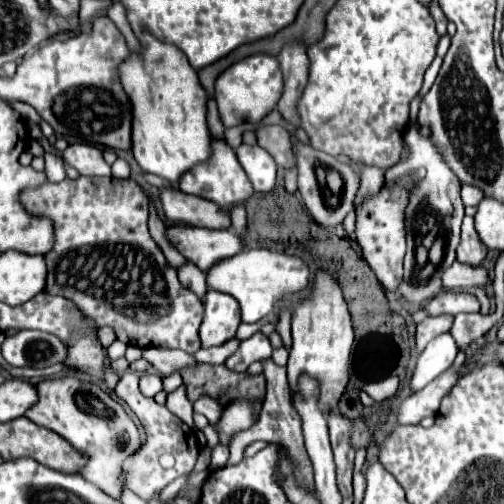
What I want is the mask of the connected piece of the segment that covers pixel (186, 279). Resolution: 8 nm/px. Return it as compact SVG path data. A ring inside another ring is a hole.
M186 262L180 270L178 270L178 280L184 284L184 288L190 288L200 300L202 296L206 296L206 276L202 274L202 270L198 270L194 264Z

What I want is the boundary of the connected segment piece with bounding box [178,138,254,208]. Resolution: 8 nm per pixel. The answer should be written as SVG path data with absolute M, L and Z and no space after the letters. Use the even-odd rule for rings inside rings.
M212 138L212 156L210 158L212 160L206 160L206 164L198 164L198 168L192 168L186 176L182 176L182 180L178 182L178 190L212 200L220 208L232 208L236 202L244 202L254 192L254 188L252 188L250 180L246 178L246 172L242 170L240 162L236 160L234 150L224 140Z

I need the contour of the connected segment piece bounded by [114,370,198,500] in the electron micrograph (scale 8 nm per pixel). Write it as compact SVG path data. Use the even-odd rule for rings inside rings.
M124 372L120 376L120 382L116 386L116 396L122 398L130 410L138 416L138 420L144 424L146 440L140 444L138 452L126 458L122 472L124 472L124 486L136 492L140 498L148 500L156 490L166 488L174 478L188 474L196 460L198 460L198 440L192 428L188 428L180 418L176 418L166 406L160 406L154 402L154 398L148 398L138 388L138 374L136 372Z

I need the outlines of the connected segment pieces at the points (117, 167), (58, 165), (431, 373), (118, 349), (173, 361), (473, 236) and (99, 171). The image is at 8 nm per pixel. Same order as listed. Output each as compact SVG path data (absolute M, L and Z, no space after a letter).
M118 158L111 167L112 177L118 179L129 179L130 177L130 167L128 163Z
M48 152L44 154L44 160L46 160L46 178L48 178L48 182L62 182L66 178L62 160L54 154L48 154Z
M444 332L442 336L436 336L420 354L416 362L414 376L410 380L410 386L414 392L422 390L426 384L430 384L438 374L442 374L456 358L458 344L452 338L450 332Z
M116 339L108 348L107 356L110 361L117 360L120 357L123 357L127 349L127 344L124 344L122 341Z
M144 348L142 356L154 366L154 372L160 376L168 376L174 372L182 372L184 368L194 368L194 356L182 350L160 350L160 348Z
M464 216L462 222L462 240L458 244L458 260L464 264L478 266L486 258L486 246L480 242L476 230L474 230L474 218Z
M75 142L64 150L64 160L84 176L110 176L110 166L102 158L102 150L90 142Z

